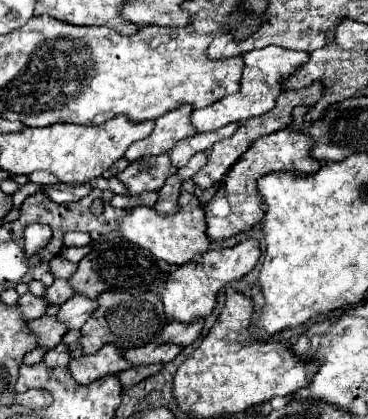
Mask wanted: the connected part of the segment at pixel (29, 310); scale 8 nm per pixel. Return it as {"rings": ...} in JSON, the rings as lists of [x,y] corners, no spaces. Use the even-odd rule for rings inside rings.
{"rings":[[[27,292],[25,296],[21,296],[19,302],[17,302],[17,306],[19,306],[21,316],[23,316],[27,322],[29,322],[29,320],[35,320],[35,318],[41,318],[41,316],[45,314],[45,310],[47,310],[45,300],[33,296],[31,292]]]}

